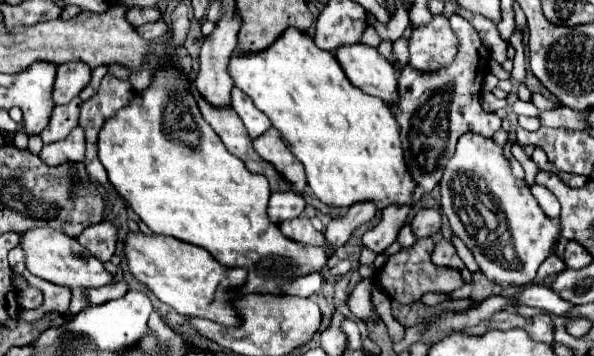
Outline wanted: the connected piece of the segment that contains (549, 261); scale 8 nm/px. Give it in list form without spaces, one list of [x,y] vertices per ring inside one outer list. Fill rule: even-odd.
[[[552,254],[552,256],[548,256],[542,264],[540,264],[540,268],[538,268],[538,278],[546,278],[546,276],[552,276],[552,274],[558,274],[558,272],[562,272],[566,268],[566,264],[556,256],[556,254]]]

